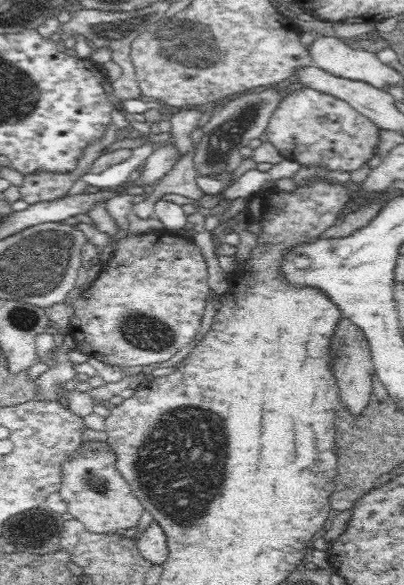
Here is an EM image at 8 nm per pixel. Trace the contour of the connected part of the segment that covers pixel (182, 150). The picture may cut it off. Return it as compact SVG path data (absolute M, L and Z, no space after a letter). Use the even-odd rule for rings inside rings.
M184 108L170 116L170 139L166 144L171 145L177 151L178 157L186 155L194 147L190 133L198 127L202 115L204 111L199 108Z

